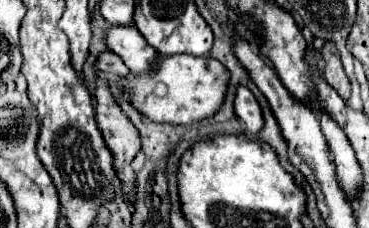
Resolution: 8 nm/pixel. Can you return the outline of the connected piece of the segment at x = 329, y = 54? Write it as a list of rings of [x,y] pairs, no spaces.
[[[327,40],[321,48],[321,58],[325,60],[325,80],[337,90],[337,94],[347,100],[349,94],[351,94],[351,84],[343,72],[343,64],[341,64],[341,58],[339,58],[339,52],[335,48],[335,44],[331,40]]]

